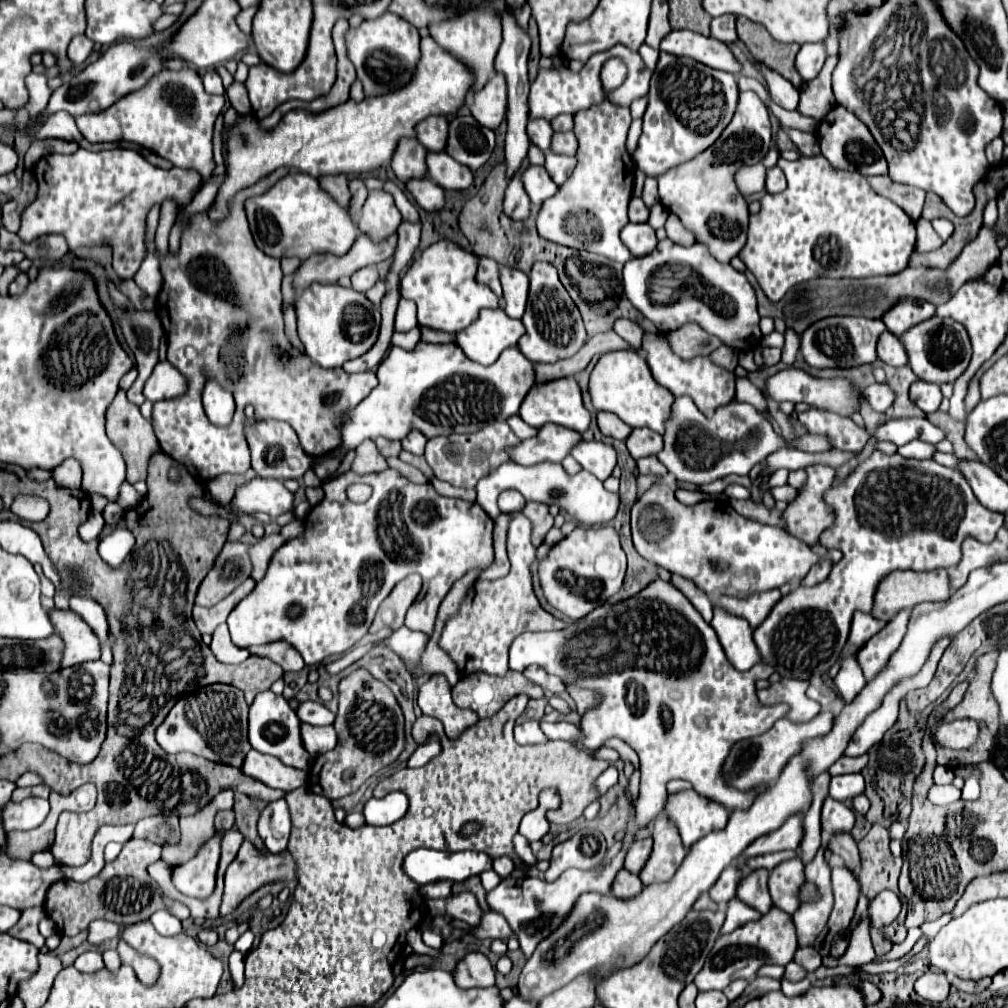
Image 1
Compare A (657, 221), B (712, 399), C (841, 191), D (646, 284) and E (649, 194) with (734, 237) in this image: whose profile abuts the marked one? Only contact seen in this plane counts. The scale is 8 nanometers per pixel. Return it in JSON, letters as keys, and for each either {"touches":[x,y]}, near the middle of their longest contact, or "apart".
{"A":{"touches":[664,207]},"B":"apart","C":{"touches":[746,236]},"D":{"touches":[711,253]},"E":{"touches":[656,190]}}

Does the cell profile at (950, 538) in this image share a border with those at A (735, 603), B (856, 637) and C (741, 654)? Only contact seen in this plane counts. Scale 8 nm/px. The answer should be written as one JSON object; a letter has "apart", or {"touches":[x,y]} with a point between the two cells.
{"A":{"touches":[768,614]},"B":{"touches":[851,621]},"C":{"touches":[755,645]}}

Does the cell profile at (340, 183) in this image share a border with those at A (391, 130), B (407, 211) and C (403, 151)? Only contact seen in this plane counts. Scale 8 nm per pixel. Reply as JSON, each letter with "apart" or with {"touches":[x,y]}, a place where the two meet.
{"A":{"touches":[335,174]},"B":"apart","C":"apart"}

